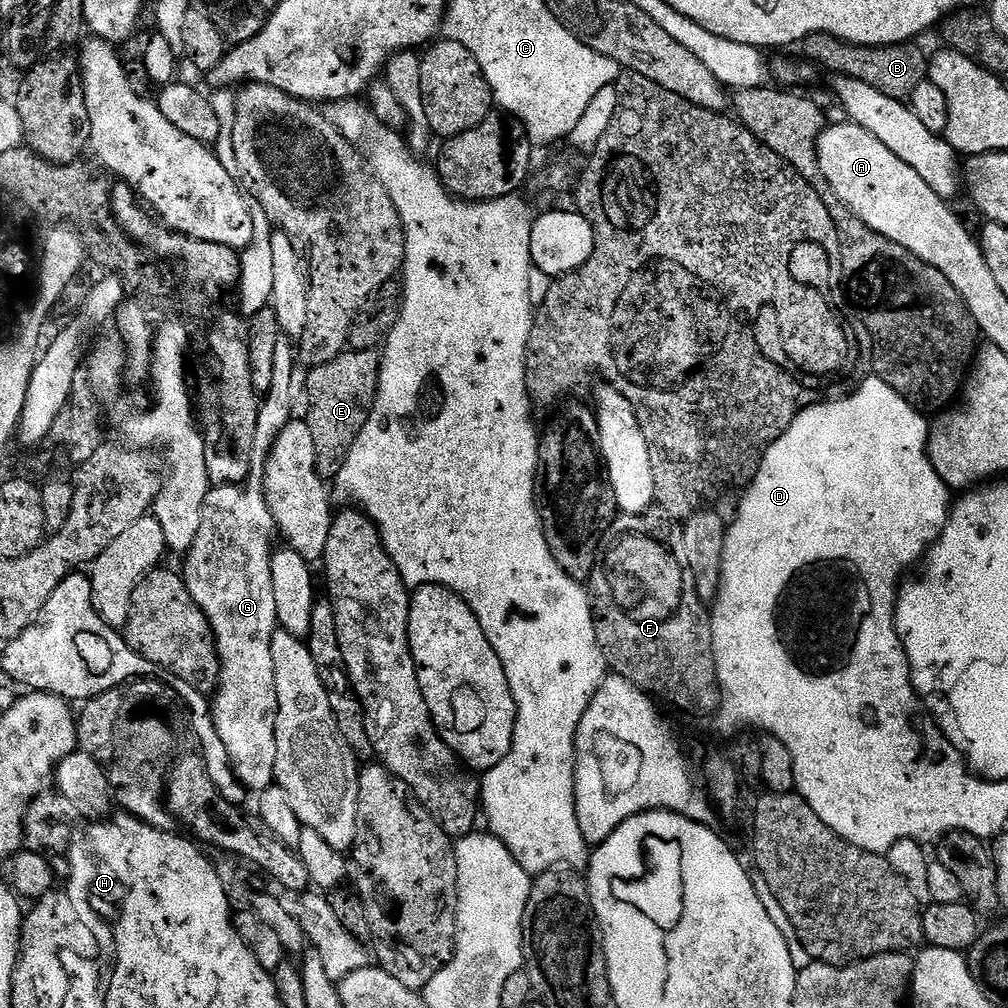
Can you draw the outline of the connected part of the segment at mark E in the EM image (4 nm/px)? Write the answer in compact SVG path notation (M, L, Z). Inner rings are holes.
M345 350L340 353L338 358L309 371L308 404L312 409L306 413L306 419L310 426L310 434L314 437L316 469L326 482L335 481L346 458L350 458L350 450L354 446L358 434L362 434L362 426L366 426L368 410L374 406L376 401L376 391L380 381L380 358L381 353L376 350Z

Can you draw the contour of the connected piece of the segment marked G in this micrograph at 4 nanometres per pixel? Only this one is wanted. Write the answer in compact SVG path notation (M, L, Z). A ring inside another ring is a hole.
M253 474L248 477L246 483L241 486L238 484L222 484L209 487L206 494L206 502L202 510L202 526L198 530L198 538L194 538L194 546L186 553L188 560L182 567L182 575L194 602L206 614L210 622L213 634L216 635L216 649L220 655L220 682L216 685L216 691L211 697L212 705L210 711L212 721L218 730L218 738L226 745L226 752L230 754L230 762L234 774L244 783L244 787L249 793L259 794L273 787L276 779L276 763L278 762L278 738L276 737L276 715L280 707L278 706L278 694L276 693L276 667L274 666L274 654L272 653L272 639L278 631L276 623L276 611L274 610L274 578L272 577L272 553L274 543L272 544L272 532L277 531L276 520L272 516L271 509L268 508L268 497L264 495L264 481L259 475Z

